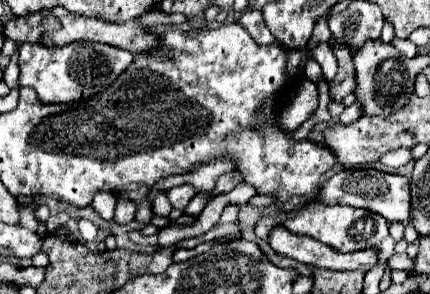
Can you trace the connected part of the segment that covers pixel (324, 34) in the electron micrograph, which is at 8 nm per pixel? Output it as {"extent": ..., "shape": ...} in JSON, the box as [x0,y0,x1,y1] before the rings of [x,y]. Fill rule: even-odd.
{"extent":[311,18,331,42],"shape":[[[319,18],[317,20],[317,26],[313,28],[313,36],[311,36],[311,40],[313,42],[321,42],[321,40],[329,40],[331,38],[331,30],[329,30],[329,26],[327,26],[327,18]]]}

